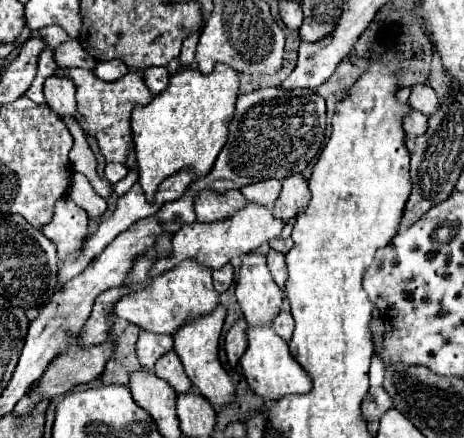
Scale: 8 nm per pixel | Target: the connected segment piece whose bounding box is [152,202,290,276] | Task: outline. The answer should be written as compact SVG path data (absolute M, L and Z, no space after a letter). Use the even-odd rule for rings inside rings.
M248 202L244 208L240 208L234 216L226 218L226 220L218 220L218 222L210 222L210 224L200 224L200 222L192 222L192 224L184 224L172 238L172 258L162 258L154 270L152 276L158 276L162 272L166 272L168 268L176 266L178 262L182 262L184 258L198 258L204 266L208 266L210 270L214 268L222 268L222 264L232 262L234 258L240 258L256 248L260 248L264 242L278 238L282 228L288 224L290 220L282 220L276 218L272 214L272 208L262 206L258 202Z

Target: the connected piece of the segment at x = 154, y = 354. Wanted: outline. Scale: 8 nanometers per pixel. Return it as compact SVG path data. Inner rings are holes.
M140 330L138 342L136 342L136 354L144 368L152 370L154 362L172 348L172 336L168 334L154 334L148 330Z

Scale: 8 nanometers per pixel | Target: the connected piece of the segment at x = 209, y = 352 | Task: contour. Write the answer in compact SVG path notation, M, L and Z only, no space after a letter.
M218 304L212 312L200 314L200 318L190 318L190 322L186 322L184 326L180 326L180 330L174 332L174 350L180 356L192 386L202 392L202 396L206 396L210 404L228 404L234 400L234 384L218 358L218 342L224 318L226 308Z

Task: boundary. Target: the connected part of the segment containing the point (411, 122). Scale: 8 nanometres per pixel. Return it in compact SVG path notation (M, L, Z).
M410 110L406 116L404 116L404 122L402 122L402 128L408 136L414 136L414 134L424 134L426 132L426 116L422 112L416 112L416 110Z

